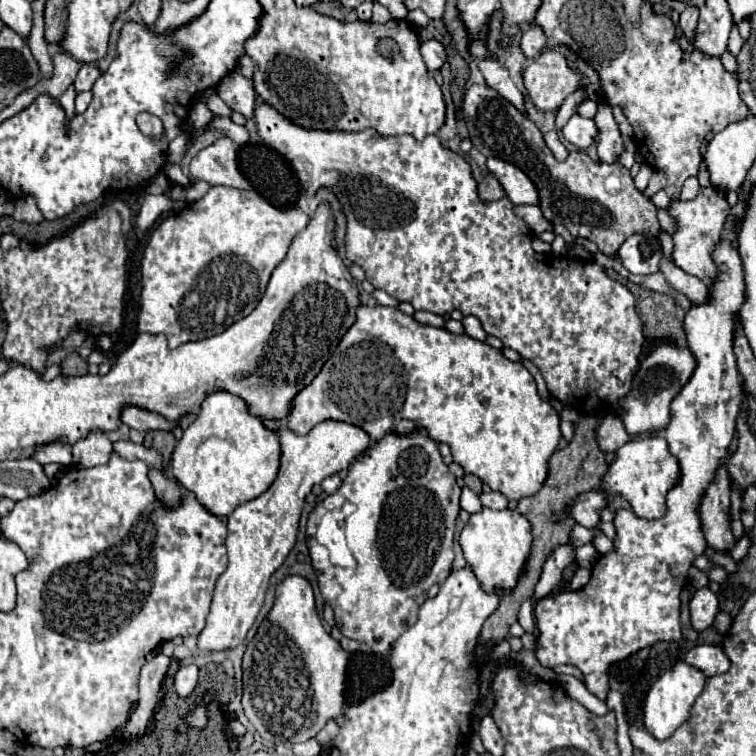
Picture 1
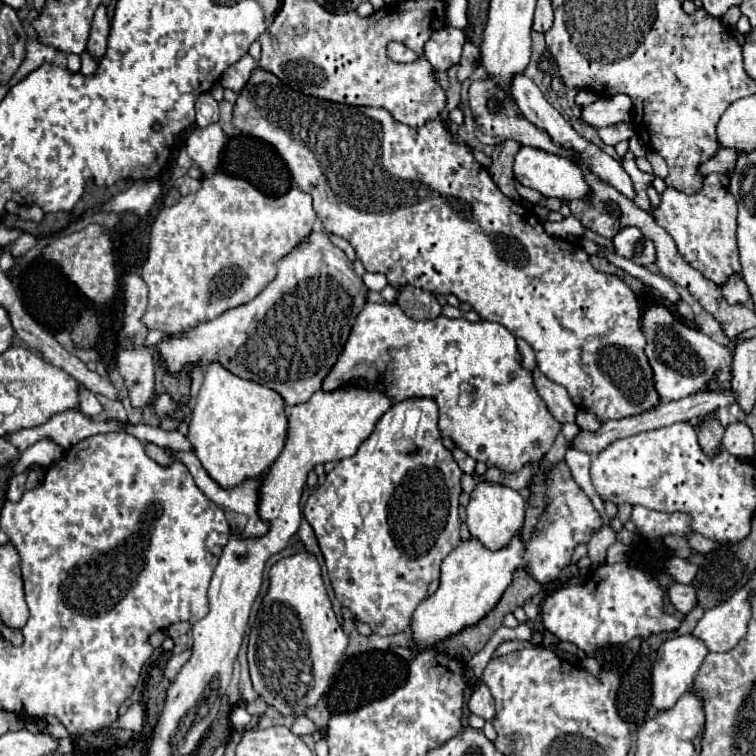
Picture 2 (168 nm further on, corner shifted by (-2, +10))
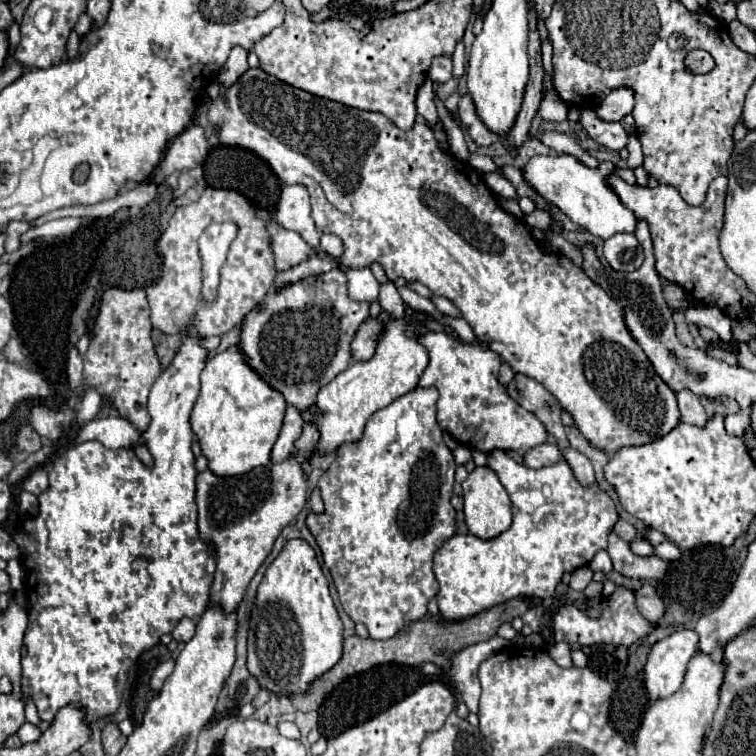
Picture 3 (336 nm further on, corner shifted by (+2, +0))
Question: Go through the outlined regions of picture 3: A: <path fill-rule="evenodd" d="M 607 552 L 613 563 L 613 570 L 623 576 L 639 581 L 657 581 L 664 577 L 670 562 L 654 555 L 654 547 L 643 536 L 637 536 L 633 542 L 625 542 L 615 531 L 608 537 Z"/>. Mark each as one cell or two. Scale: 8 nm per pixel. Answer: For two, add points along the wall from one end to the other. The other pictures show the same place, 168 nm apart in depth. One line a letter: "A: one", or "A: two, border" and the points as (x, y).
A: two, border (630, 543), (630, 548), (637, 555), (653, 555)

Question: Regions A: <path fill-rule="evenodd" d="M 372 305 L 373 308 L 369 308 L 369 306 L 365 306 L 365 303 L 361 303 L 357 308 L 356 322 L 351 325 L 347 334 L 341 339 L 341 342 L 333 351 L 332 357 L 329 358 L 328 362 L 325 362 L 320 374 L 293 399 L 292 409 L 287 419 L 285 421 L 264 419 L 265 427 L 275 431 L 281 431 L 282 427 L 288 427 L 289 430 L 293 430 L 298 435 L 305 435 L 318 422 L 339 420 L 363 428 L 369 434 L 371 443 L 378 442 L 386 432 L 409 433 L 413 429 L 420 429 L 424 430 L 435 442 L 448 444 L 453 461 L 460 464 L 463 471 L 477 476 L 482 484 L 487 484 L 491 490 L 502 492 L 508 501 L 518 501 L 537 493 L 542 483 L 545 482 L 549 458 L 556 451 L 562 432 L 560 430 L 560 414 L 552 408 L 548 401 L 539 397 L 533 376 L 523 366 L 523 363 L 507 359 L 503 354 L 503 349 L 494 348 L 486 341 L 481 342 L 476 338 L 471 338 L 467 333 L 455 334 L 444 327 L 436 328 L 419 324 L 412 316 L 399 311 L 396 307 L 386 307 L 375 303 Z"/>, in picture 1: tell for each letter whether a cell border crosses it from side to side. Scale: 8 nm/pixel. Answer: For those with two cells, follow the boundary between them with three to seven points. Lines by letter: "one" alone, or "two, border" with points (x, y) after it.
A: one

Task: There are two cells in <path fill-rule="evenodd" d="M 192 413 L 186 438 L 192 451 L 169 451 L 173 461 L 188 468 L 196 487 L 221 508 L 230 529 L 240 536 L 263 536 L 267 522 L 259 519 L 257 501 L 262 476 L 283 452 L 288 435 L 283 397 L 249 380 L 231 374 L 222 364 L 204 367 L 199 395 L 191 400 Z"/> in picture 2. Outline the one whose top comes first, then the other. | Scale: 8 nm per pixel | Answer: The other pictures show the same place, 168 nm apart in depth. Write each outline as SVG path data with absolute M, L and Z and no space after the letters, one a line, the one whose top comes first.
M213 362L204 367L204 379L199 395L191 400L191 405L192 413L187 420L189 432L186 438L207 475L220 488L237 488L246 480L264 476L283 452L288 435L288 420L285 417L286 405L283 397L275 390L266 388L262 384L243 380L231 374L222 364Z
M170 450L169 455L173 461L179 461L179 463L184 464L184 466L188 468L188 472L195 480L196 487L203 492L204 496L212 500L212 503L215 503L216 507L223 510L224 516L227 518L227 522L232 531L240 536L247 537L263 536L263 534L268 532L267 522L260 520L257 512L257 501L259 499L258 490L262 477L246 480L246 482L243 482L243 484L237 486L237 488L222 489L207 475L207 472L201 465L201 461L197 459L193 451Z

